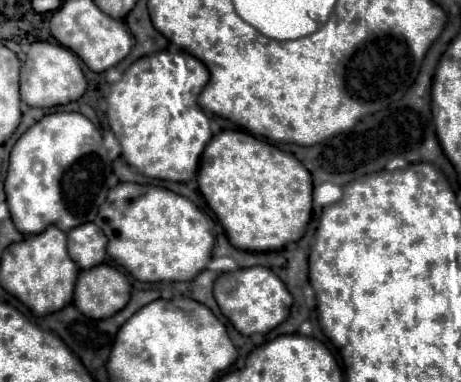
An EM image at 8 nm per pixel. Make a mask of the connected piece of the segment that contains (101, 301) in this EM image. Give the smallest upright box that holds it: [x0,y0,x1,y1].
[75,264,131,320]

